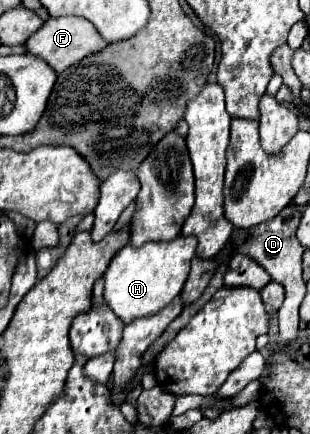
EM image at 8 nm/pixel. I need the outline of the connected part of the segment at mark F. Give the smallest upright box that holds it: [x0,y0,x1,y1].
[27,16,107,72]

